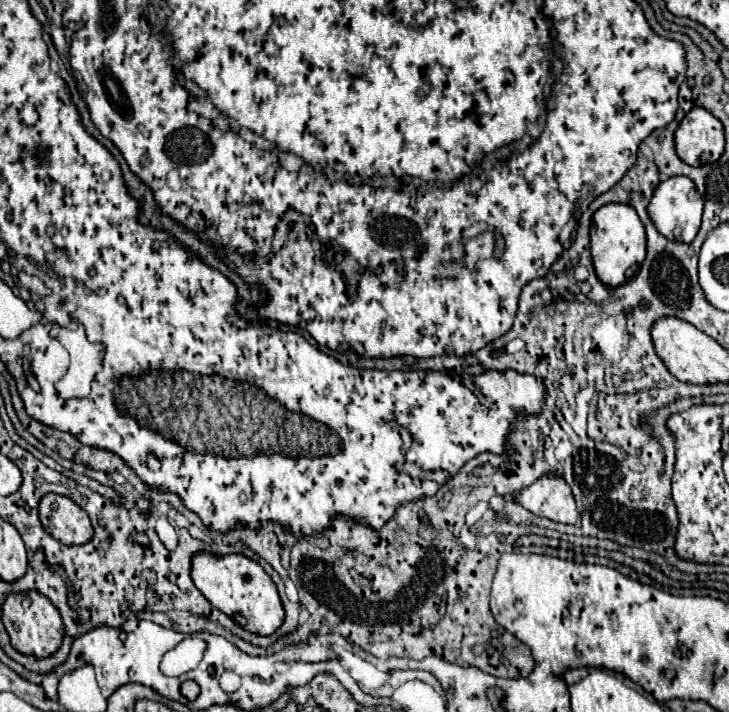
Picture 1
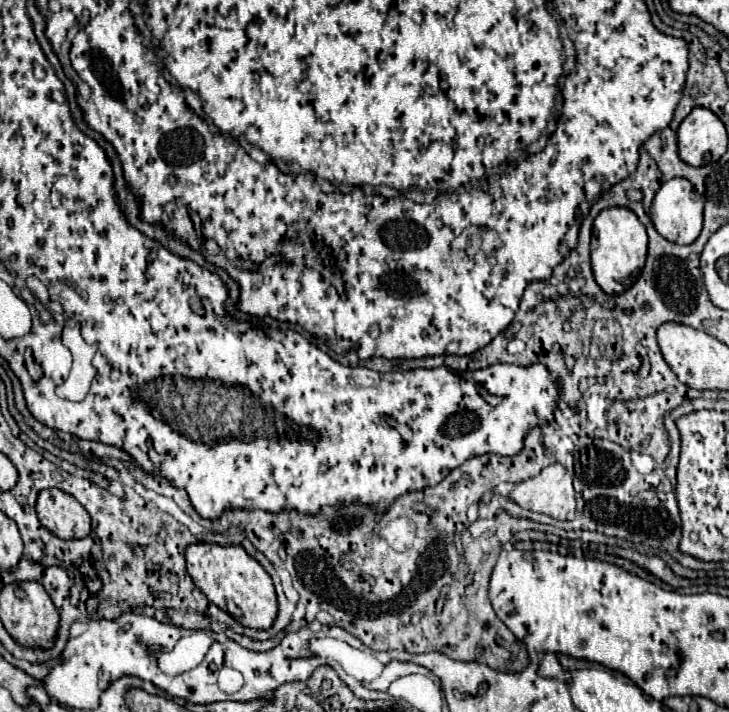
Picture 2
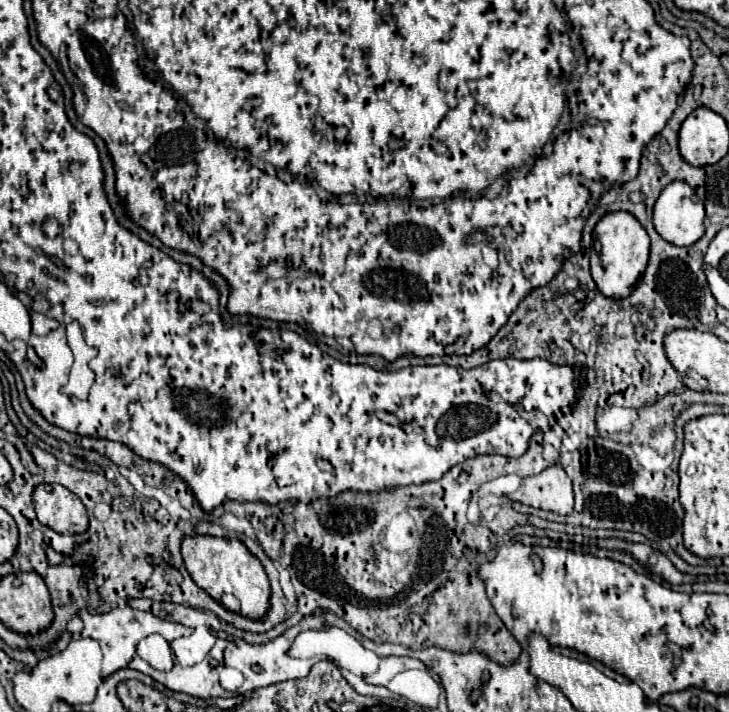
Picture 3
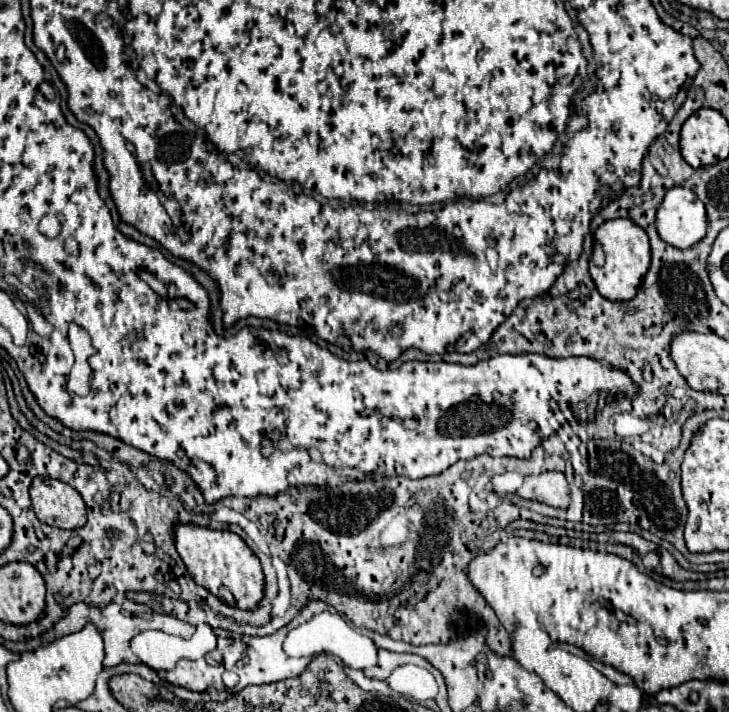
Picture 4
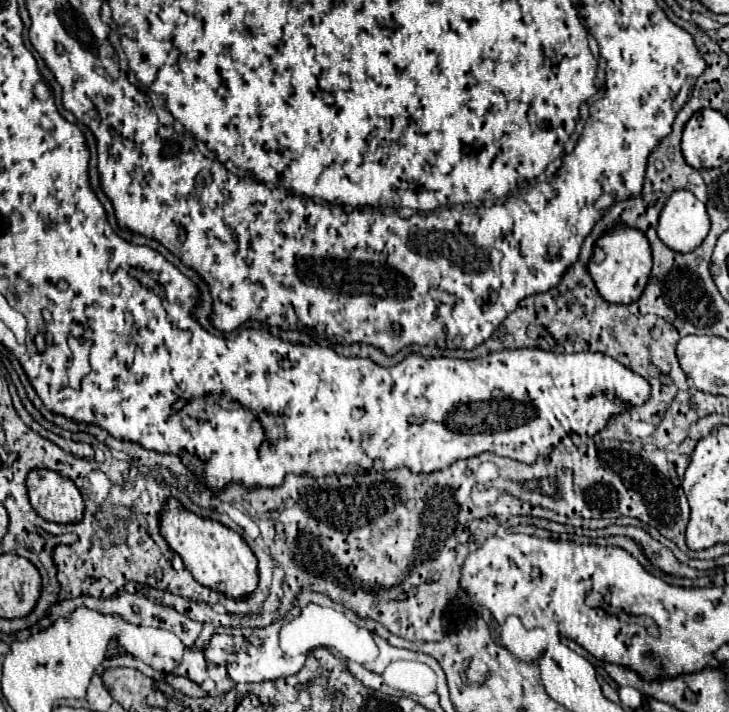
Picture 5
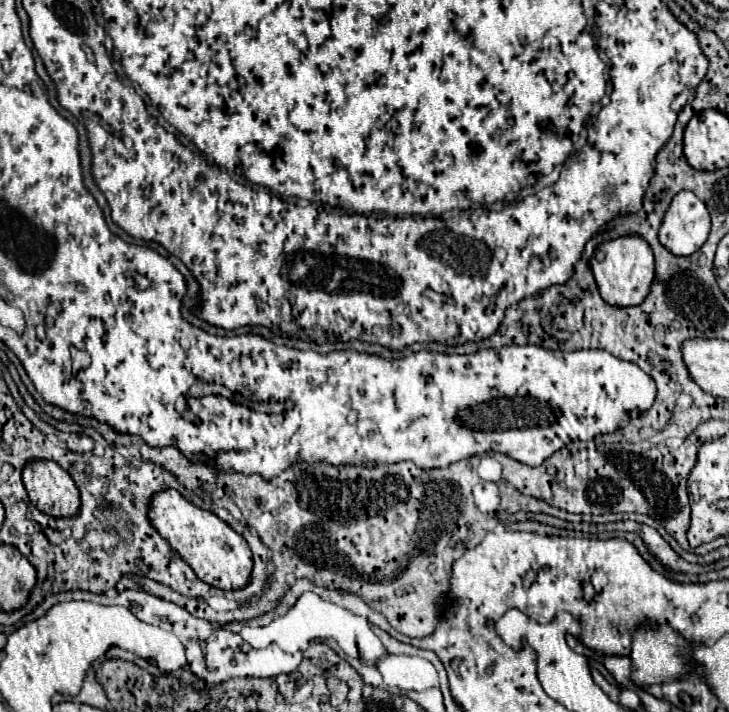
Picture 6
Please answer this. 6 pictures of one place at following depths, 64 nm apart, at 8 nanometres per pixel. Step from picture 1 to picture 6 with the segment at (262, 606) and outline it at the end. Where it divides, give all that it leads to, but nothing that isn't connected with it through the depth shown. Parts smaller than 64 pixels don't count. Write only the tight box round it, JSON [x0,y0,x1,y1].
[148,488,252,590]

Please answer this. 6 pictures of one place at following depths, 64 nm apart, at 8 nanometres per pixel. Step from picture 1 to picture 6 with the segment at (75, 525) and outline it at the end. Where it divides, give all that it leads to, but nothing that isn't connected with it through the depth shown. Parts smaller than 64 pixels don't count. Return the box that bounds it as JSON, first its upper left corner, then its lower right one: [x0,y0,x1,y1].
[22,460,78,516]

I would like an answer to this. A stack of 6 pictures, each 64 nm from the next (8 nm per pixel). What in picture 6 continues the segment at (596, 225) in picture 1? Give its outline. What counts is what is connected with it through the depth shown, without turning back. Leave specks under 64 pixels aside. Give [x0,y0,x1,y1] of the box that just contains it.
[592,236,654,308]

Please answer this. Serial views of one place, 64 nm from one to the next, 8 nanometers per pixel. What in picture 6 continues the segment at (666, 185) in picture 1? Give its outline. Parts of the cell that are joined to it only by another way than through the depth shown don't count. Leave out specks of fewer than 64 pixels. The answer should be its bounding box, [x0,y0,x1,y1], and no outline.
[660,192,710,256]

